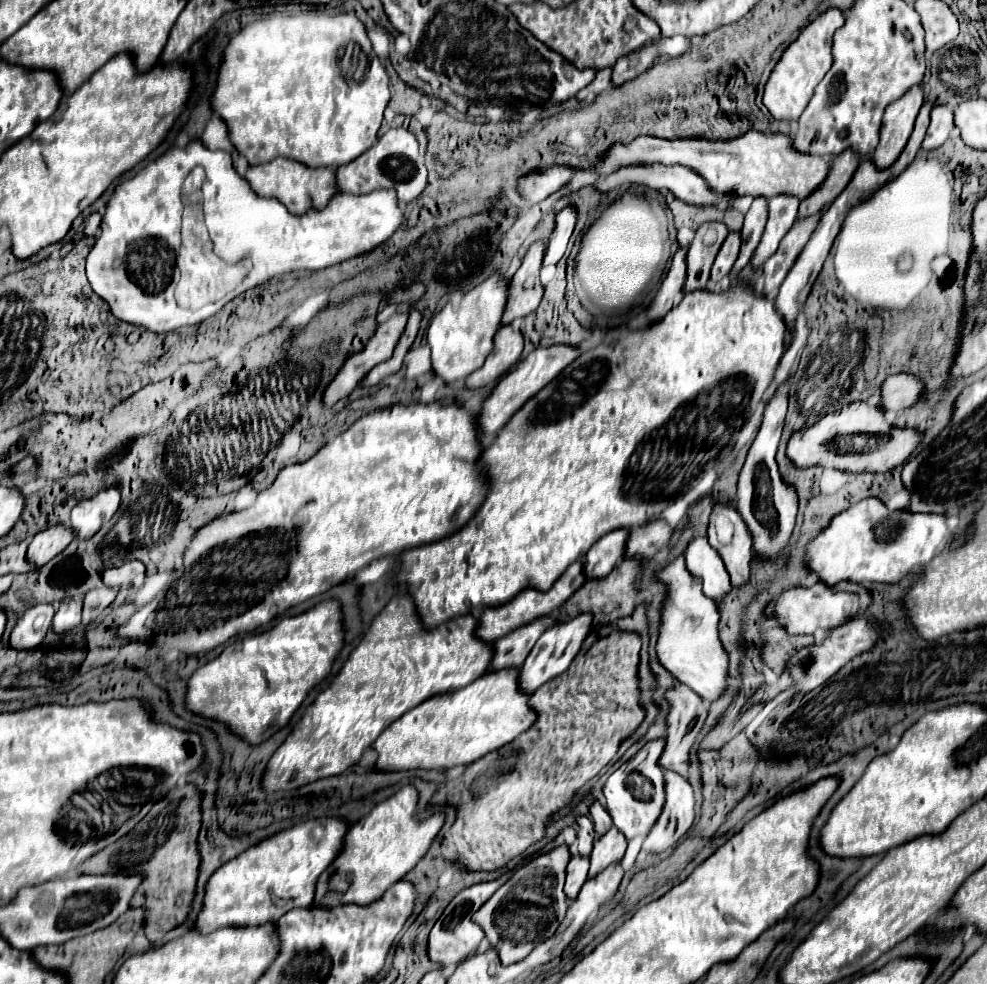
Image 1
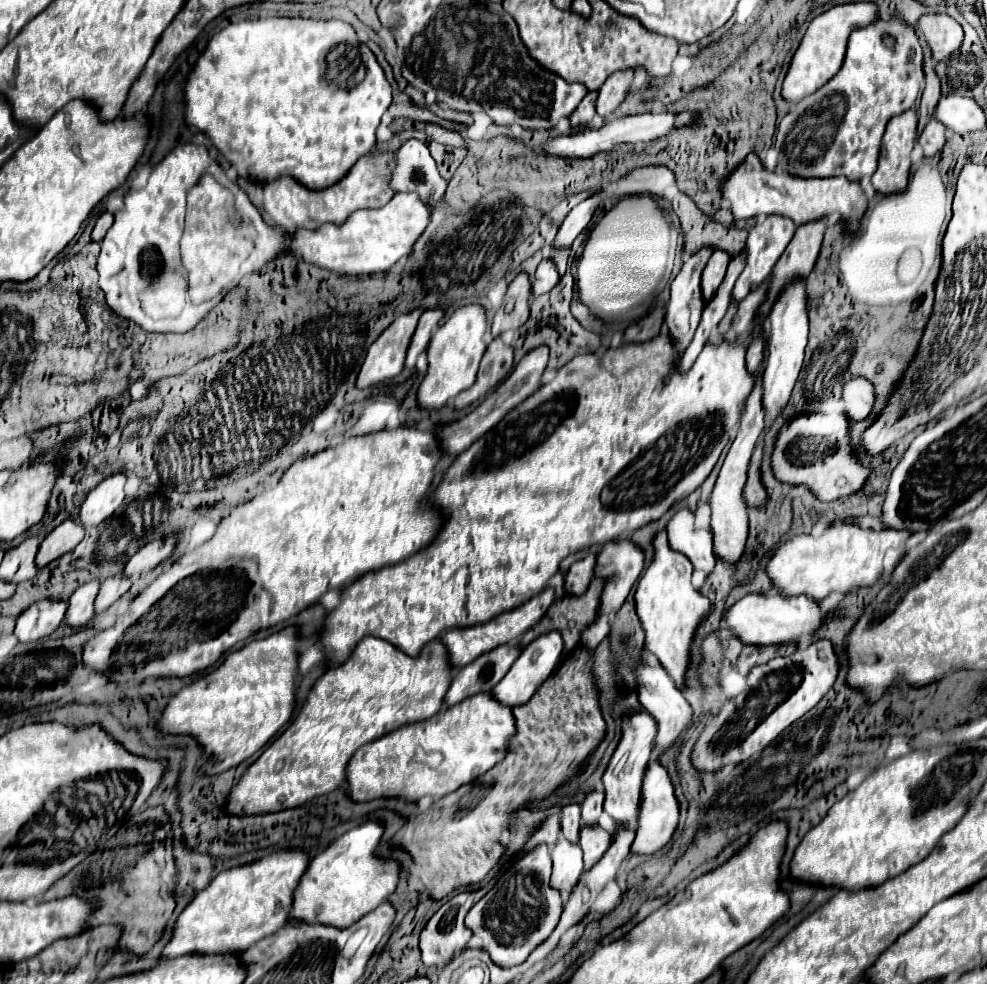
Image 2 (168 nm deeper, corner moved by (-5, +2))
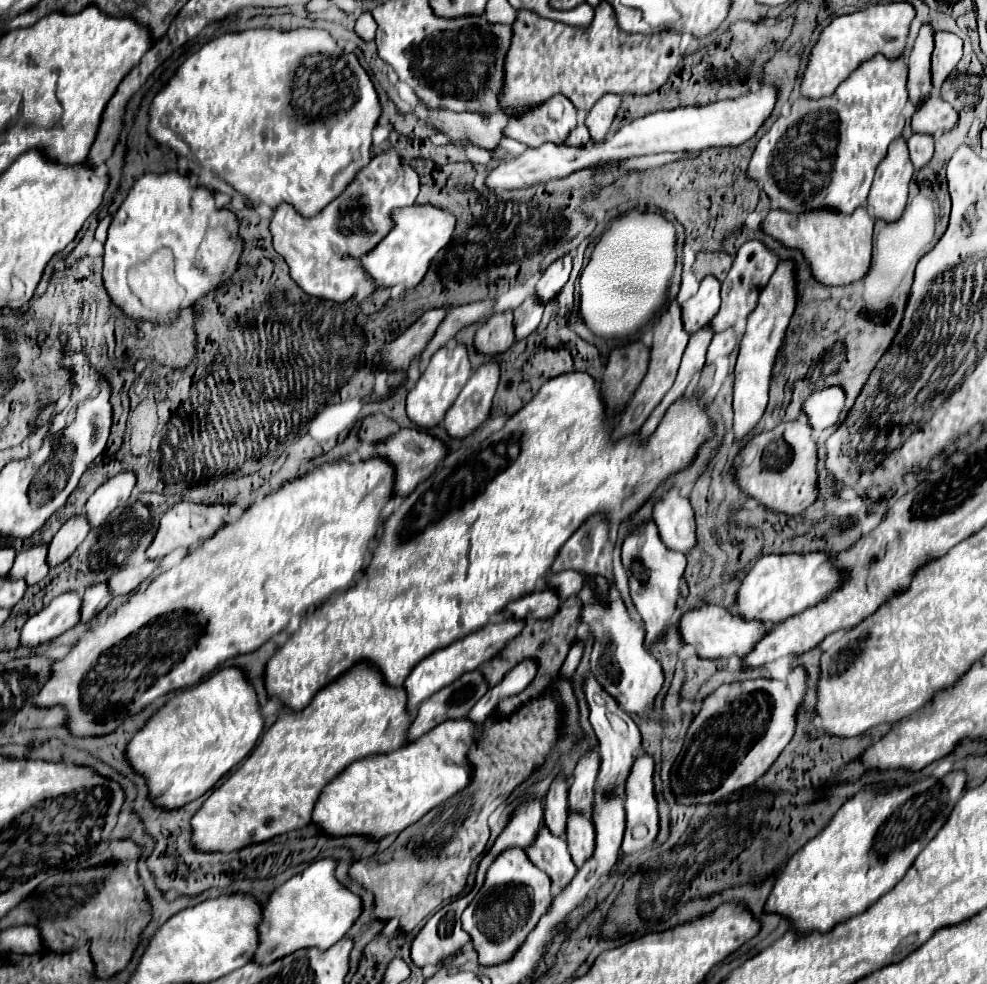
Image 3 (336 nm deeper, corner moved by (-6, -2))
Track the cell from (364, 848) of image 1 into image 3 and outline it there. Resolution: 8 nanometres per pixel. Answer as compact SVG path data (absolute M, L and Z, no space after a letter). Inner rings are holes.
M333 859L315 861L269 895L269 901L263 907L263 921L259 923L259 949L255 949L253 961L267 965L291 951L295 953L307 947L317 947L319 951L329 949L347 933L347 929L353 927L361 913L359 899L337 883L333 871Z

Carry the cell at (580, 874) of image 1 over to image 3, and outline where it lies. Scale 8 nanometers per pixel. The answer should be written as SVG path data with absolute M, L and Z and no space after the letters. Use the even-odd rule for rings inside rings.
M541 825L531 847L525 847L527 857L539 869L551 877L551 893L557 895L575 877L577 867L571 861L565 837L555 837L545 825Z

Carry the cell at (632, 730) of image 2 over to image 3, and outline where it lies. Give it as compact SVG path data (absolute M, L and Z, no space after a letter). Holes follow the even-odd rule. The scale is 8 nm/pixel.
M587 675L583 681L583 693L589 705L589 723L593 727L593 733L599 741L599 757L601 757L601 769L599 769L599 789L601 791L609 791L617 785L625 785L627 781L627 773L633 765L633 751L641 749L641 735L639 735L639 727L633 723L633 719L617 705L617 701L613 701L613 697L609 697L603 687L597 683L597 679L593 675Z

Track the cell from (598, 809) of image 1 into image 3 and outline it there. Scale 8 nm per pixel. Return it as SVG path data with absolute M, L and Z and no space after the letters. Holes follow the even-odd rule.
M587 751L573 771L573 783L569 787L569 807L591 813L595 797L595 779L599 771L597 751Z

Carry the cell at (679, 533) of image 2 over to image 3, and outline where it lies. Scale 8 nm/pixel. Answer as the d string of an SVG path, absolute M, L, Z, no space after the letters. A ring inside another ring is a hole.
M675 487L665 491L653 505L653 523L661 541L679 553L689 553L695 547L695 519L689 499L683 499Z

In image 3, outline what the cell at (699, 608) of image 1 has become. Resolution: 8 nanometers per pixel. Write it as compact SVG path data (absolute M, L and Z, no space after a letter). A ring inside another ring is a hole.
M651 521L627 533L621 547L621 561L623 561L623 567L629 571L631 599L639 617L643 619L645 643L649 647L651 643L661 639L667 625L667 617L673 615L675 611L675 599L679 597L679 583L681 583L687 561L683 553L671 551L663 545L657 533L657 527Z

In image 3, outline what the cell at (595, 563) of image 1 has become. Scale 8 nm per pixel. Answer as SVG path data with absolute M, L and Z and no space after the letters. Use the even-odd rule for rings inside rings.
M545 589L541 593L531 593L519 601L513 601L507 605L507 613L511 617L523 617L523 619L547 619L557 613L559 607L559 595L553 589Z

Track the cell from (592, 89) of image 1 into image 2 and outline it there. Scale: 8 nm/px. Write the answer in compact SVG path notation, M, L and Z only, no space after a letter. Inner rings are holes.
M598 91L588 93L582 99L582 103L576 107L576 111L570 115L570 121L572 121L574 127L576 125L584 125L584 123L588 123L588 121L594 119L594 115L596 115L596 97L598 97Z

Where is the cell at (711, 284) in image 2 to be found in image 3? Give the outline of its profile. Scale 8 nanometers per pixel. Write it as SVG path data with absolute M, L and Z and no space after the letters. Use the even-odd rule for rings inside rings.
M707 277L701 281L697 295L681 305L683 327L687 329L687 333L699 331L703 325L707 325L715 317L715 313L719 311L719 305L721 305L719 287L721 287L721 283L715 277Z

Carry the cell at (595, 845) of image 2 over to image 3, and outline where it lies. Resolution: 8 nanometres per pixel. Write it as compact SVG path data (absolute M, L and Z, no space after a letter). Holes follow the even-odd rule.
M569 809L565 837L569 843L569 853L573 863L581 867L595 849L595 829L593 829L591 817L587 813L577 813Z

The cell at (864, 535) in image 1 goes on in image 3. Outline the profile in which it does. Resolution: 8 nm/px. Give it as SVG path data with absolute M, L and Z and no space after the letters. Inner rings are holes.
M825 553L807 555L763 555L743 577L737 589L737 615L747 621L761 621L767 625L781 623L789 617L803 613L811 605L817 605L823 597L839 589L843 573L835 567L833 559Z

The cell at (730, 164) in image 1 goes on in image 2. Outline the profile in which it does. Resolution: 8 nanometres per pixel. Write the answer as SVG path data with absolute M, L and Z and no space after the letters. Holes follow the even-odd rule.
M748 153L748 157L734 171L730 171L726 179L722 179L722 201L732 209L734 219L742 219L742 215L780 213L790 217L796 225L840 211L852 231L858 229L858 221L868 205L868 199L856 181L848 181L846 177L802 179L782 171L768 171L756 153Z

